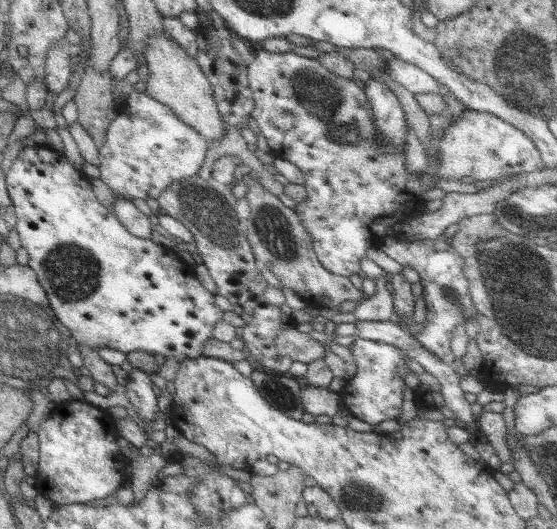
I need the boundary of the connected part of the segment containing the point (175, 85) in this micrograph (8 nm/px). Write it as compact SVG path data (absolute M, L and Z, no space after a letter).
M164 32L154 34L144 46L143 58L148 70L144 93L164 104L183 124L195 129L207 145L224 135L225 122L217 110L212 88L199 66Z

